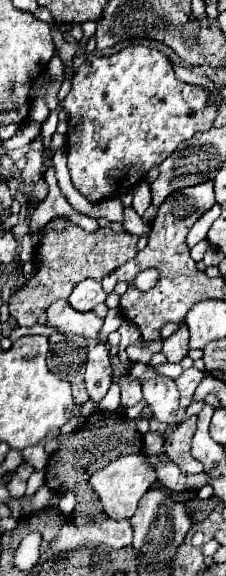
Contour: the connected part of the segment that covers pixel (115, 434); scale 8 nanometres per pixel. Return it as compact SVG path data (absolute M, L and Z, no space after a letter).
M96 411L80 433L68 435L66 439L62 439L58 451L50 455L48 465L46 465L46 485L58 495L72 491L76 495L76 509L72 517L76 519L76 523L86 523L88 519L98 517L104 511L96 493L90 489L90 483L88 483L90 475L96 469L102 469L104 465L108 465L114 457L140 453L142 447L144 447L142 435L136 431L136 423L132 419L120 413Z

